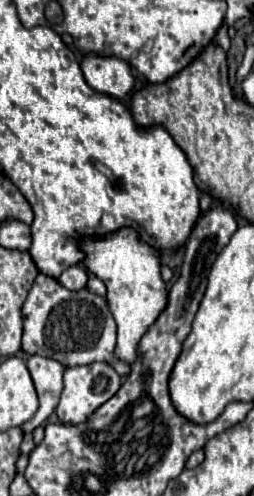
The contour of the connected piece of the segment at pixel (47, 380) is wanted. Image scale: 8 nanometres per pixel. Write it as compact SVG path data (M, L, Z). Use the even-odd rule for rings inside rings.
M31 356L27 362L27 368L31 376L35 376L35 388L39 394L39 410L37 414L25 422L21 428L25 434L31 434L37 426L41 426L47 416L51 416L59 404L61 392L63 392L63 372L65 366L61 366L53 358L43 356Z

